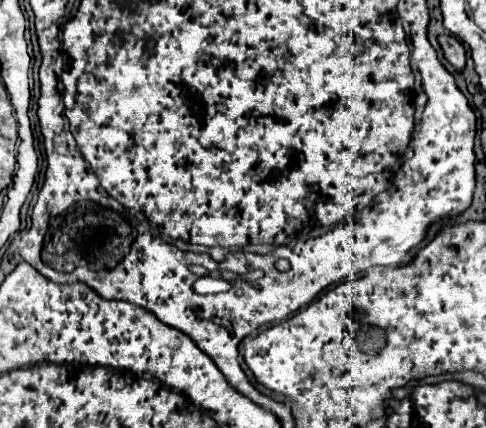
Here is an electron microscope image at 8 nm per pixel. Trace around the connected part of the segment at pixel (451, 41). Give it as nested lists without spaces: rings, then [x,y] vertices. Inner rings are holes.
[[[440,34],[438,36],[438,42],[442,46],[442,52],[446,56],[446,60],[458,70],[462,72],[462,68],[466,66],[466,52],[464,52],[464,46],[458,42],[456,36],[452,34]]]

